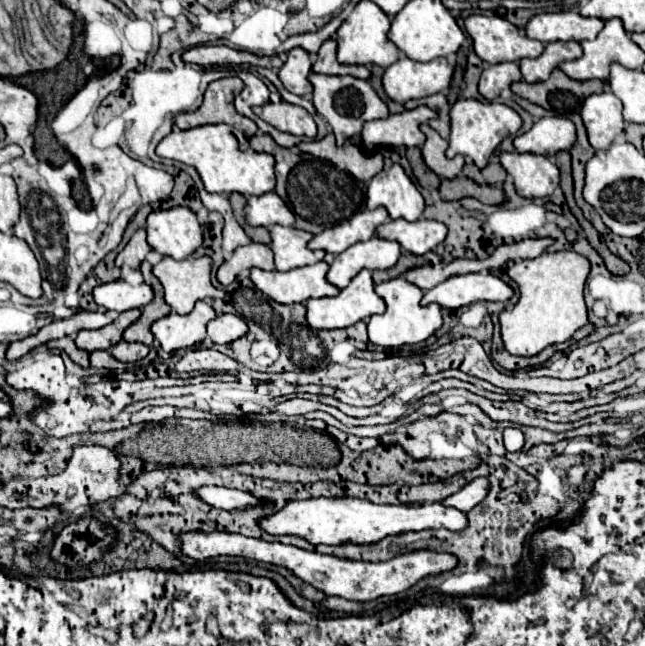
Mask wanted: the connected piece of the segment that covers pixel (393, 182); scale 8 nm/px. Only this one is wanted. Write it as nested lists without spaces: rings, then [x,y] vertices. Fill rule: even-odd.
[[[400,165],[380,171],[368,183],[366,207],[386,207],[392,219],[416,221],[422,217],[424,199]]]

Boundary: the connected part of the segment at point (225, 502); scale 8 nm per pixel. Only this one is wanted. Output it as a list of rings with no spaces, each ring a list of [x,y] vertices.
[[[204,485],[204,487],[196,489],[196,495],[208,505],[228,509],[228,511],[244,509],[248,505],[258,505],[258,499],[252,493],[228,489],[228,487],[218,487],[218,485]]]

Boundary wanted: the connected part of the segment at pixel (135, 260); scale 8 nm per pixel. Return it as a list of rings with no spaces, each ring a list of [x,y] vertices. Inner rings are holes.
[[[138,229],[132,239],[128,241],[128,245],[124,247],[124,251],[118,255],[116,259],[116,265],[122,267],[122,265],[128,265],[132,269],[138,269],[140,263],[146,259],[146,255],[150,253],[150,245],[146,243],[146,231],[144,229]]]

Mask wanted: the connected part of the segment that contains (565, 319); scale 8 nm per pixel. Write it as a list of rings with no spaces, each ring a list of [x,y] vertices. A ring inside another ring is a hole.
[[[558,251],[558,253],[542,253],[536,259],[516,261],[508,267],[508,275],[516,281],[520,289],[520,301],[500,313],[502,341],[508,353],[532,357],[538,355],[546,345],[568,341],[576,329],[588,323],[586,303],[584,303],[584,283],[590,271],[590,263],[586,257],[576,251]]]

